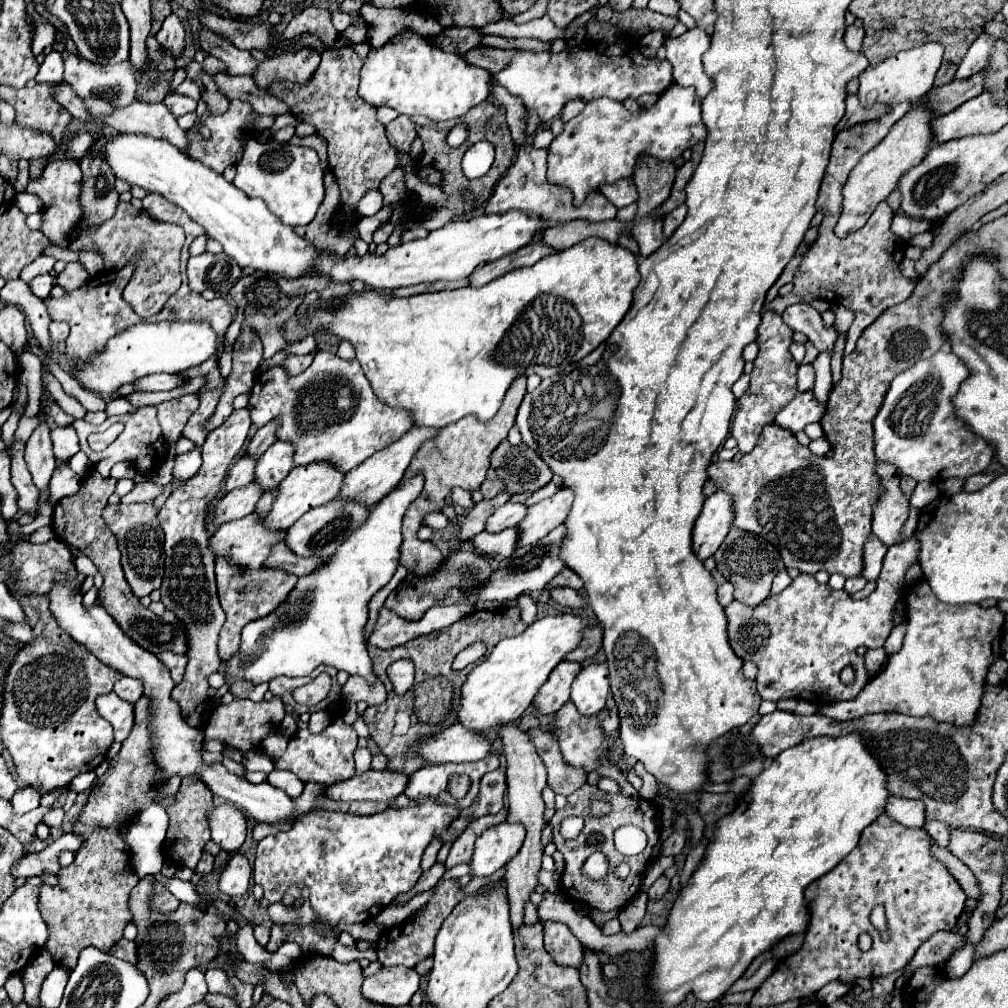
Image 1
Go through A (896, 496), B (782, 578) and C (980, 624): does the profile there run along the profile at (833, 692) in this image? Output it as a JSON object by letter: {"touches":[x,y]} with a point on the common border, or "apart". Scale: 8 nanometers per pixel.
{"A":{"touches":[896,545]},"B":{"touches":[782,591]},"C":{"touches":[846,700]}}

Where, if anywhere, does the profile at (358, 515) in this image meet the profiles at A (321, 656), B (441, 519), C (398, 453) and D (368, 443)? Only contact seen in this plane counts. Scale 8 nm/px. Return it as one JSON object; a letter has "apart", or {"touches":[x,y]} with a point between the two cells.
{"A":{"touches":[351,534]},"B":"apart","C":{"touches":[355,500]},"D":"apart"}

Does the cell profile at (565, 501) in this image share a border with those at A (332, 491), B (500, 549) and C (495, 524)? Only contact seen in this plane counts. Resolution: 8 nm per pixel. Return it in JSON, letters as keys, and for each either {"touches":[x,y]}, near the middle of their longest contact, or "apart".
{"A":"apart","B":{"touches":[519,536]},"C":{"touches":[523,518]}}

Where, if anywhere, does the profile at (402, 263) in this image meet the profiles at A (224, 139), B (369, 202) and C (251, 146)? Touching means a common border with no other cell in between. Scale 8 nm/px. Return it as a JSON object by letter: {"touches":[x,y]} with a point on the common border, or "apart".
{"A":{"touches":[204,164]},"B":"apart","C":{"touches":[265,203]}}

